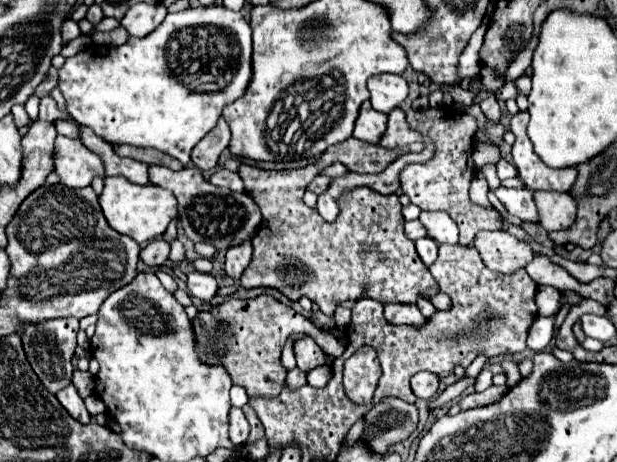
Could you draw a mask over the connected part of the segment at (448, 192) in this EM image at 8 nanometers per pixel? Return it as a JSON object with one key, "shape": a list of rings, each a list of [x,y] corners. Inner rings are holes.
{"shape":[[[437,107],[427,109],[423,113],[409,109],[407,111],[409,127],[421,135],[427,135],[433,145],[435,153],[427,163],[409,163],[405,169],[401,169],[401,189],[411,199],[413,205],[417,205],[423,211],[445,211],[449,217],[457,223],[461,231],[461,245],[469,245],[477,231],[481,229],[501,229],[503,221],[497,217],[495,209],[485,209],[469,199],[469,185],[473,179],[473,169],[469,167],[471,149],[473,149],[473,137],[477,131],[477,123],[473,117],[463,115],[461,111],[455,111],[451,107]]]}

